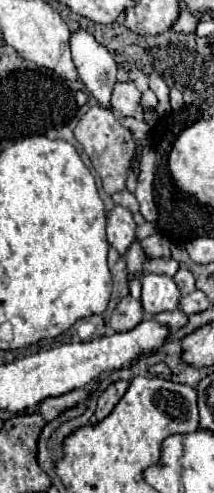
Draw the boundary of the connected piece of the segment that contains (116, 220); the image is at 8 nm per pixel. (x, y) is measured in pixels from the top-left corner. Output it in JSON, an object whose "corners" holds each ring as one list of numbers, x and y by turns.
{"corners":[[115,207,109,217,107,217,107,239,111,243,111,247,117,249,119,255,125,255,125,251,129,249,131,241,135,241,135,221,133,215,125,209,125,207]]}

